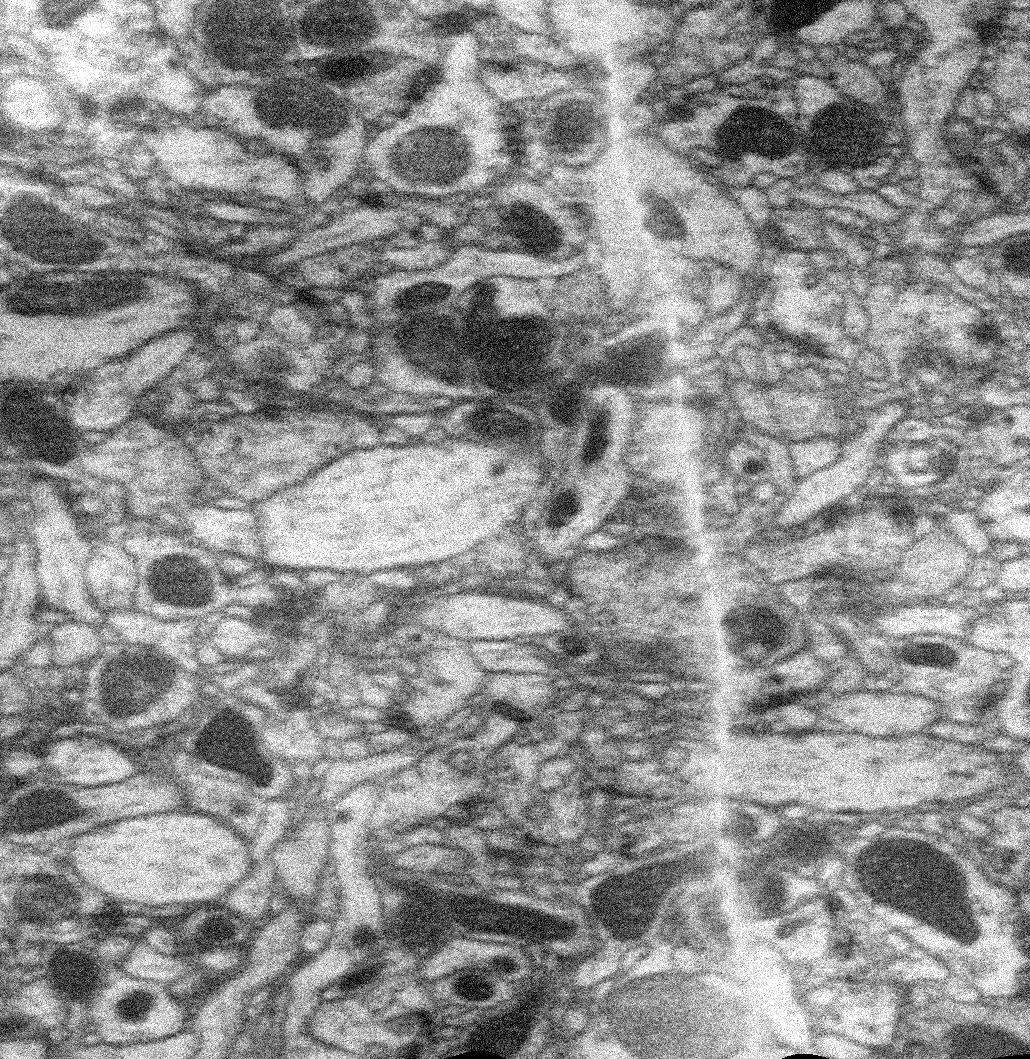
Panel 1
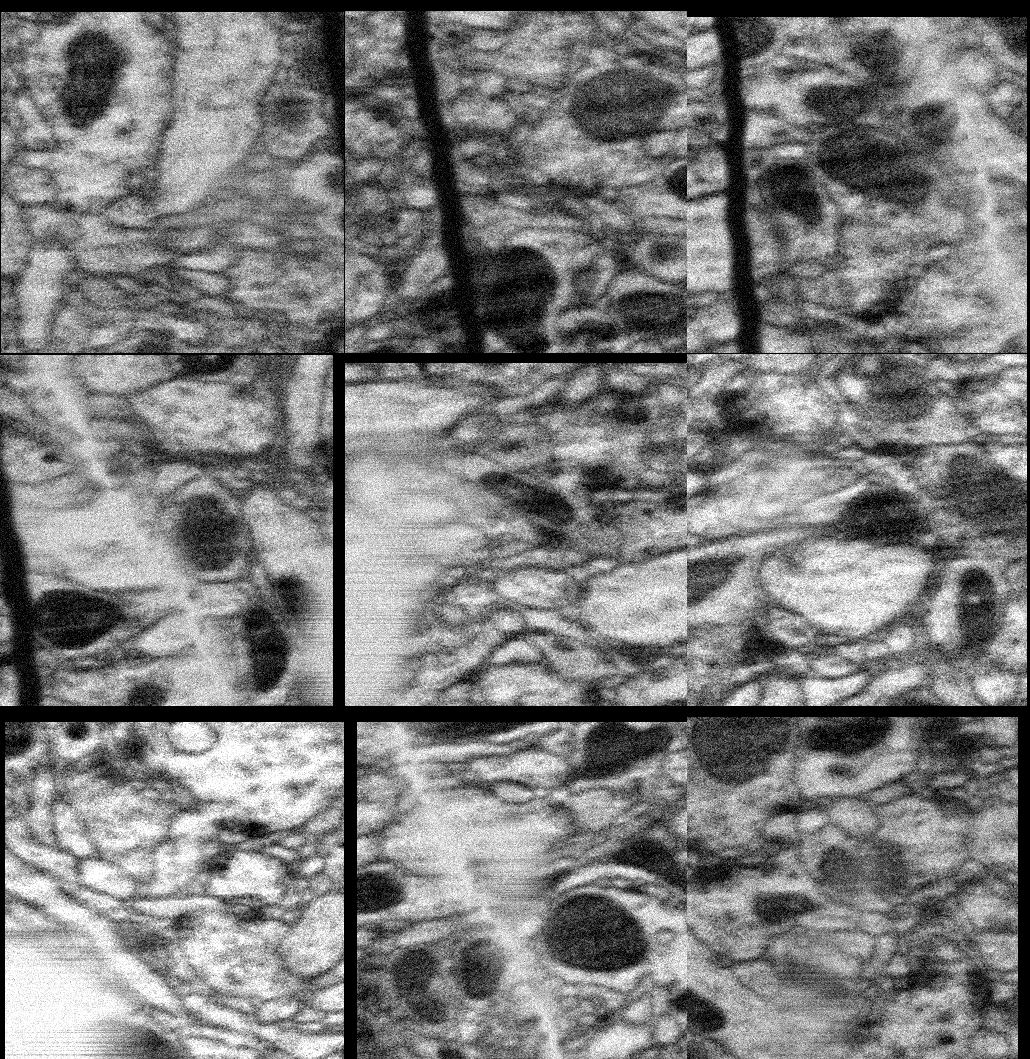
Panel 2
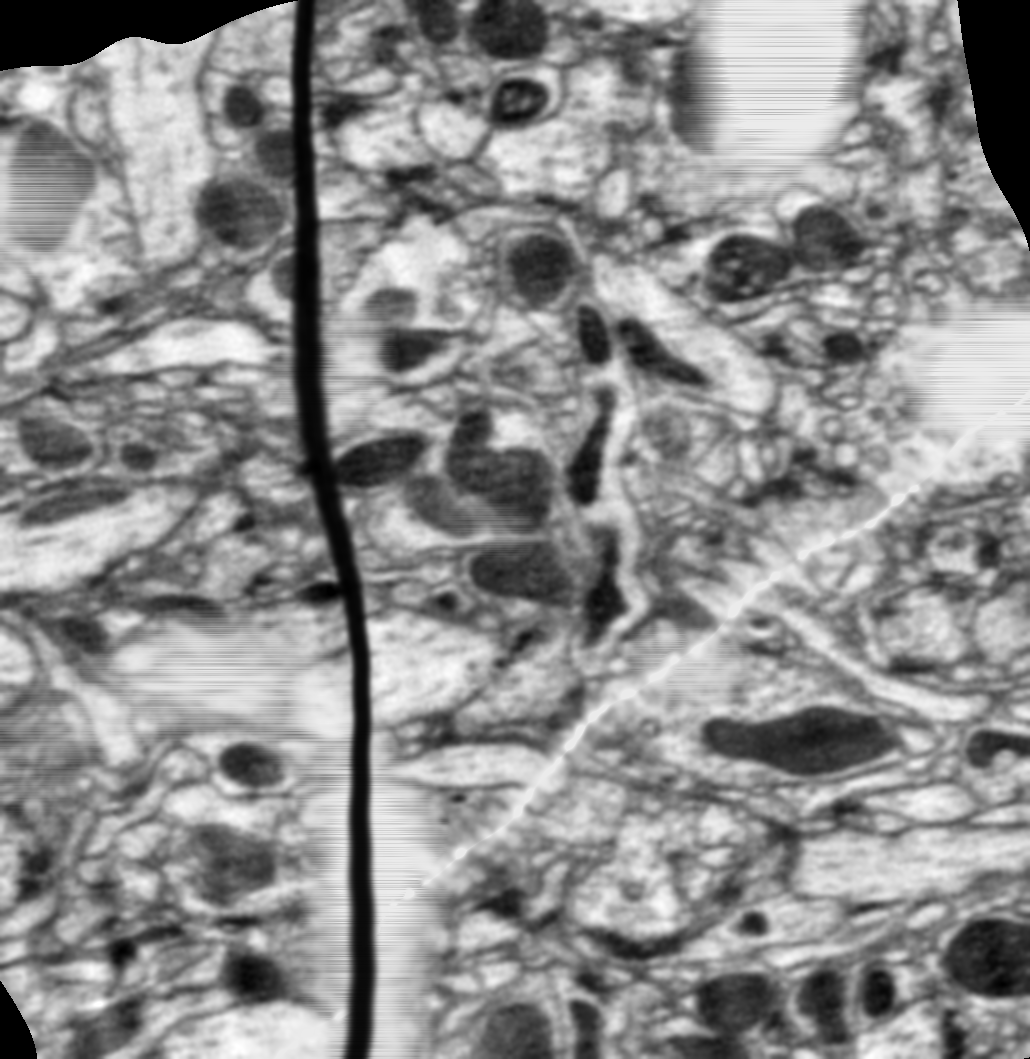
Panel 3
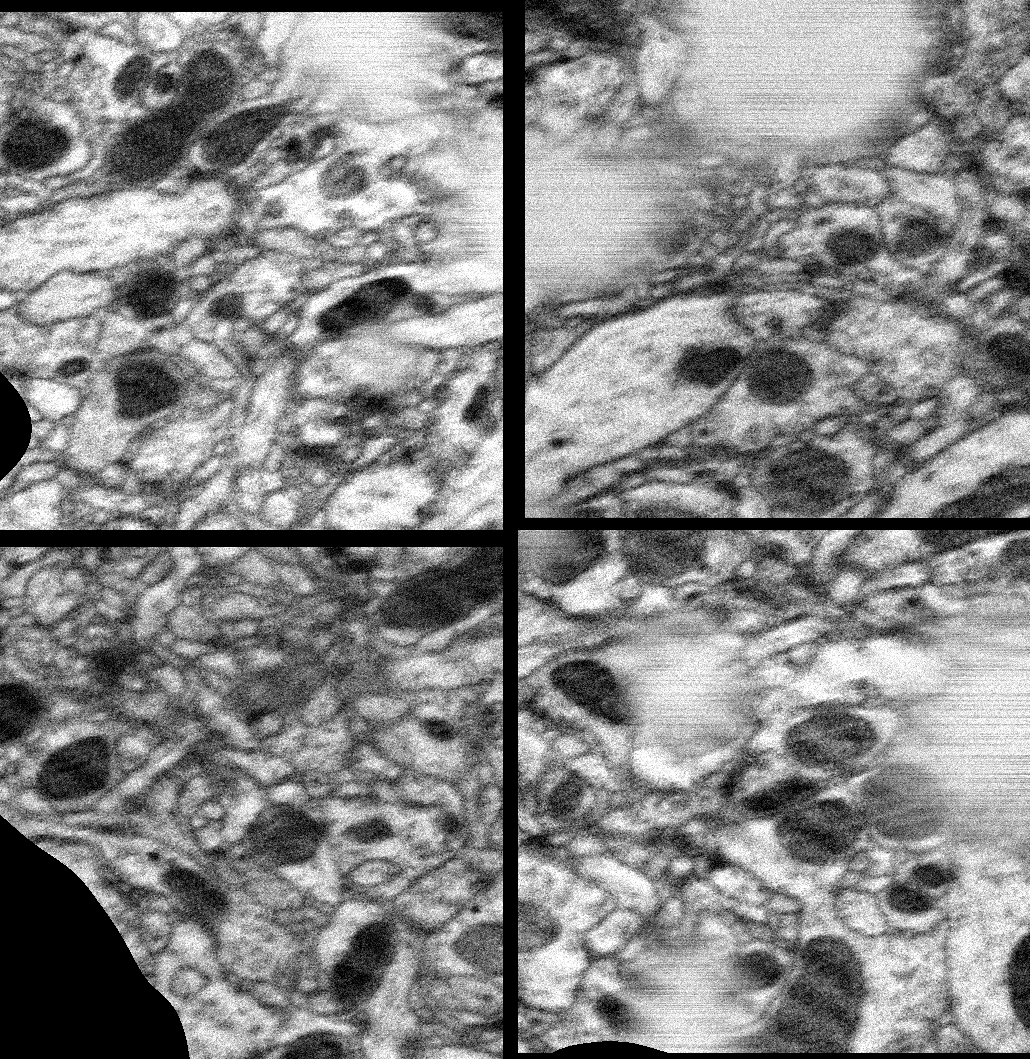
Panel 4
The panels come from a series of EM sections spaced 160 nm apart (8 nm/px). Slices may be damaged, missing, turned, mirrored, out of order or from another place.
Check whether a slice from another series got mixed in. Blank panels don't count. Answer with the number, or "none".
none

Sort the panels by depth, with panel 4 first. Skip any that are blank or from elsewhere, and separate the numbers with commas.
4, 1, 3, 2

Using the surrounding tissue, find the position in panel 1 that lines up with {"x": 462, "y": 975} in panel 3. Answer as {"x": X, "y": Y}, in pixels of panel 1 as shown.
{"x": 380, "y": 834}

